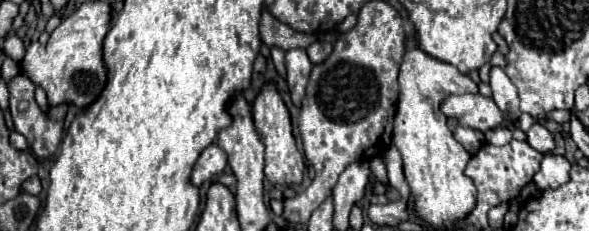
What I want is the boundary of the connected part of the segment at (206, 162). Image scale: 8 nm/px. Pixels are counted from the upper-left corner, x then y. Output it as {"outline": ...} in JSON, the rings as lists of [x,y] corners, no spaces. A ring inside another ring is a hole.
{"outline":[[[211,144],[199,156],[199,160],[193,168],[193,174],[191,174],[191,182],[195,186],[201,186],[203,182],[213,180],[217,174],[221,174],[225,170],[225,166],[227,166],[225,152],[217,144]]]}

